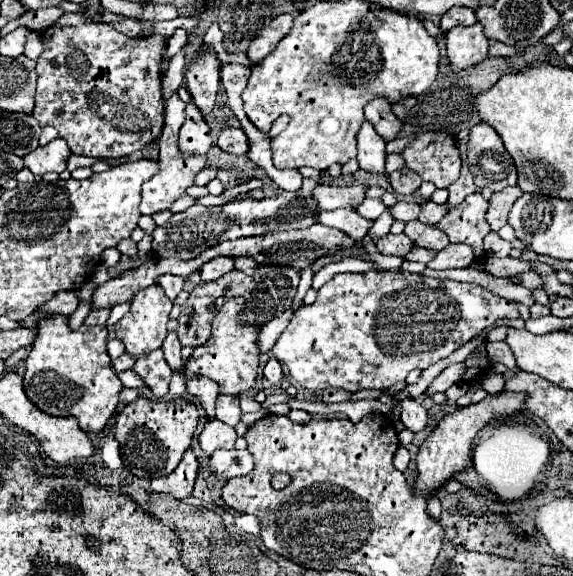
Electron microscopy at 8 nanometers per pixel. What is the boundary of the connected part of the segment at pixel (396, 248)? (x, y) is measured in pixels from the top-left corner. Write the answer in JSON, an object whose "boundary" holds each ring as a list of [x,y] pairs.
{"boundary":[[[387,234],[383,238],[377,240],[377,250],[381,254],[389,254],[389,256],[399,256],[399,258],[405,258],[405,254],[413,248],[413,242],[405,236],[405,234]]]}

